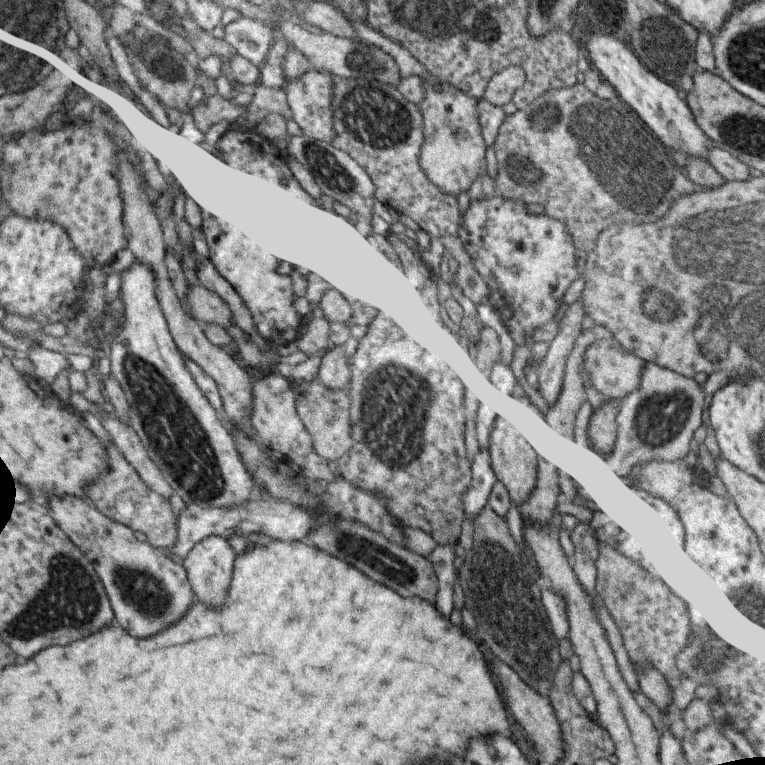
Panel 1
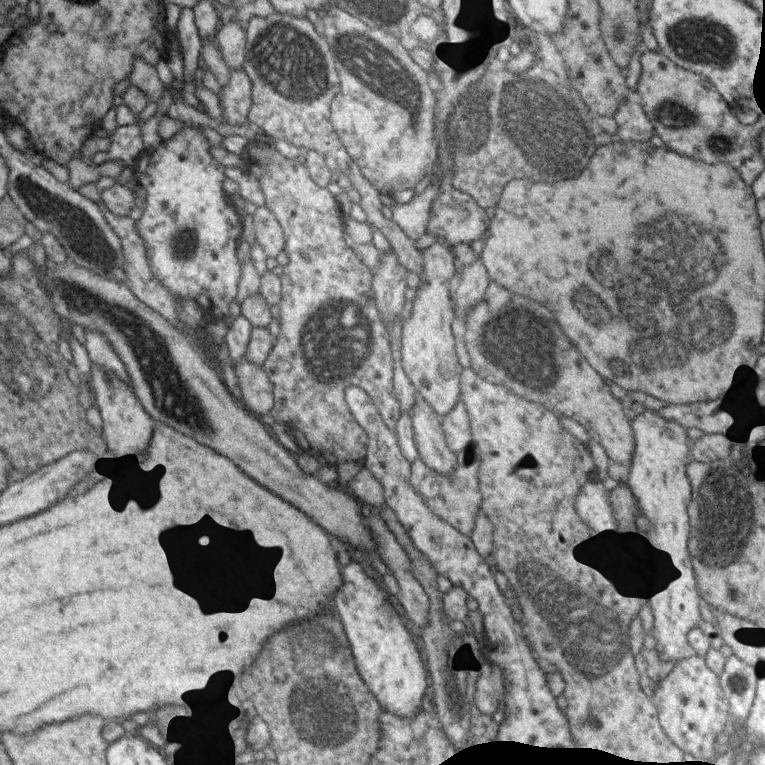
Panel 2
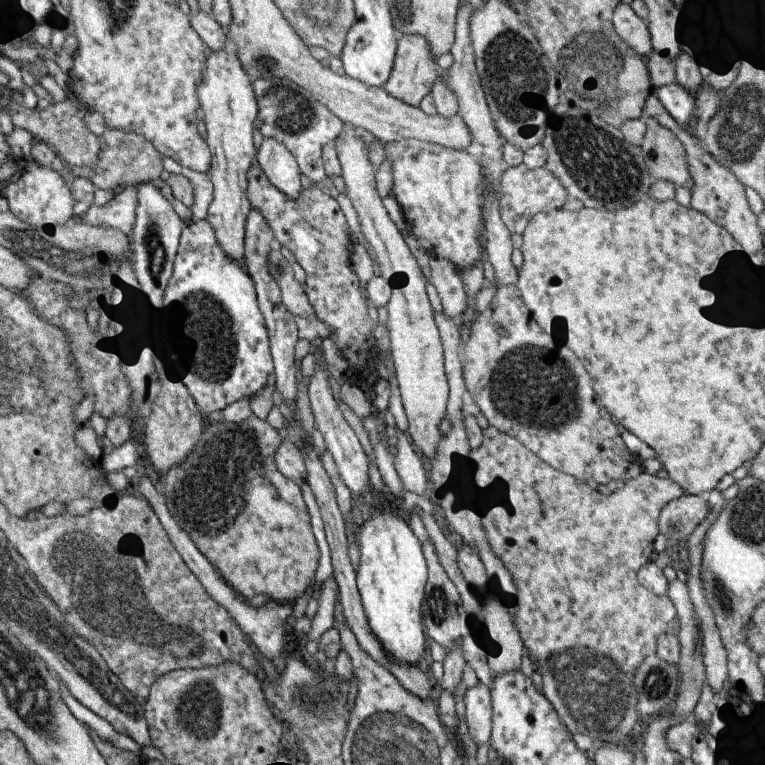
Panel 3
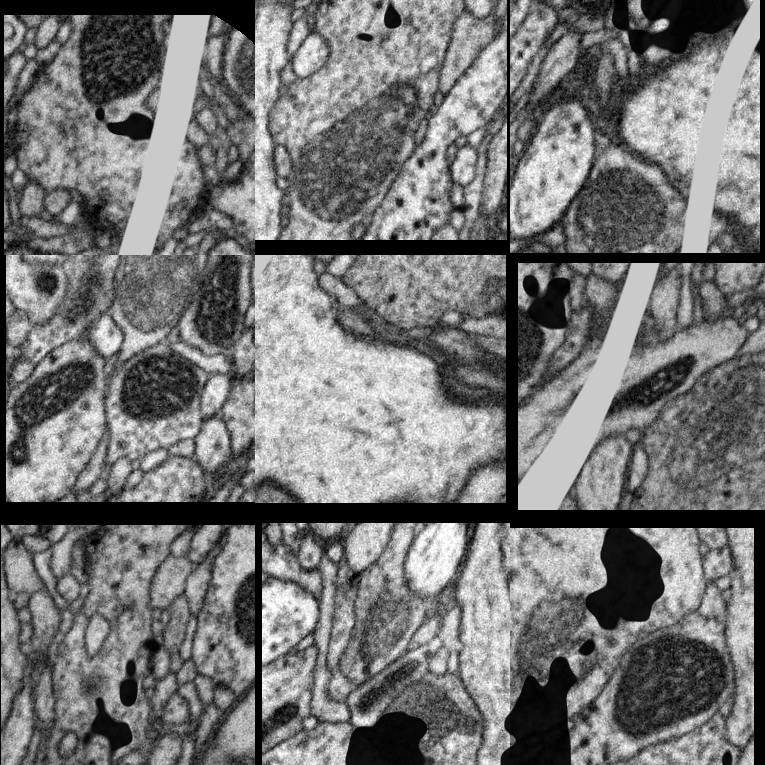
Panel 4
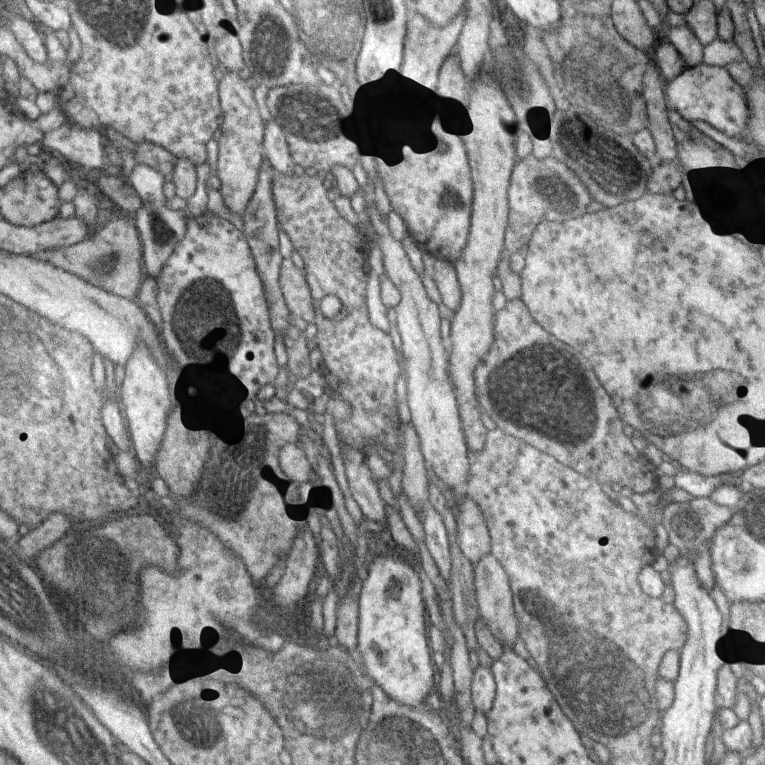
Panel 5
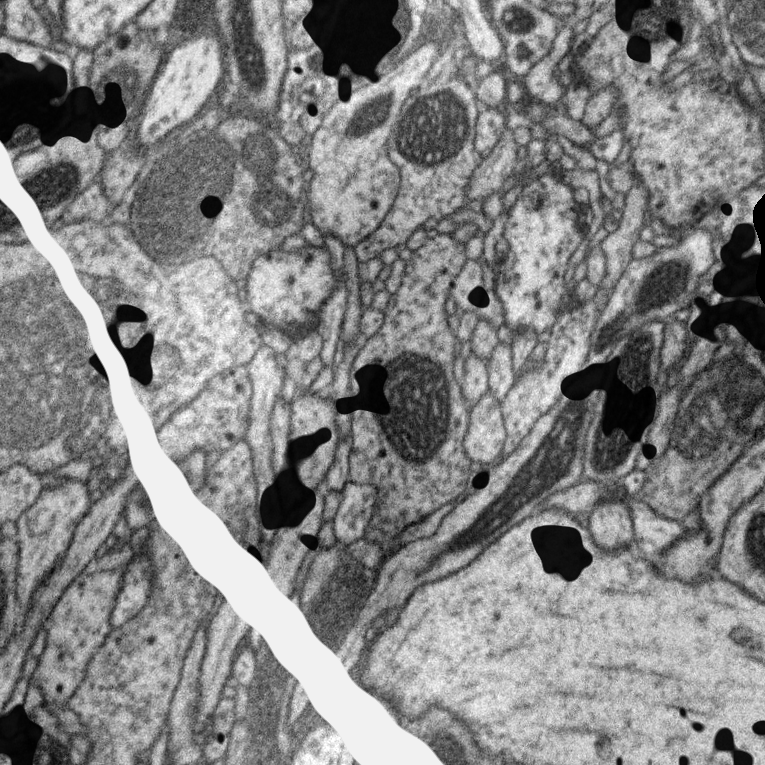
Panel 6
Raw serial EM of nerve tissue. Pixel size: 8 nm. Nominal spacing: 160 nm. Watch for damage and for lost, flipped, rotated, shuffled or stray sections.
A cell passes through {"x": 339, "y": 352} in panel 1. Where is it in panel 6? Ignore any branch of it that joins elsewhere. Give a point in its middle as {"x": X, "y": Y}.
{"x": 475, "y": 385}

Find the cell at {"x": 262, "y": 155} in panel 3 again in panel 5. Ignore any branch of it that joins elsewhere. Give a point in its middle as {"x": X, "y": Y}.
{"x": 274, "y": 149}

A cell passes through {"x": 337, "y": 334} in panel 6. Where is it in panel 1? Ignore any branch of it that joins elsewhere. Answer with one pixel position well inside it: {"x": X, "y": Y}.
{"x": 501, "y": 381}

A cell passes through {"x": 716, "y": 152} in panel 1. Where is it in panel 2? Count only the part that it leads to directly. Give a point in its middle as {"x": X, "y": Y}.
{"x": 633, "y": 126}

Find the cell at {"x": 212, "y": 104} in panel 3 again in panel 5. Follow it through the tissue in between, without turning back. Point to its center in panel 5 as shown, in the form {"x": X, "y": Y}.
{"x": 240, "y": 140}

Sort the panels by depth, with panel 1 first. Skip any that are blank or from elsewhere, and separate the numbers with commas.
1, 6, 2, 4, 5, 3

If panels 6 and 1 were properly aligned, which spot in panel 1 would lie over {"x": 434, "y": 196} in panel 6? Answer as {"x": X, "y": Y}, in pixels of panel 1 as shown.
{"x": 375, "y": 176}

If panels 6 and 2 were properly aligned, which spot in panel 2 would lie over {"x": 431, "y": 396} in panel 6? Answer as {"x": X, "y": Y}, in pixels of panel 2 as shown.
{"x": 312, "y": 337}

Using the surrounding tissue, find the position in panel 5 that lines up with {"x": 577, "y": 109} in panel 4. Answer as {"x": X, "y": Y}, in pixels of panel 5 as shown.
{"x": 377, "y": 603}

